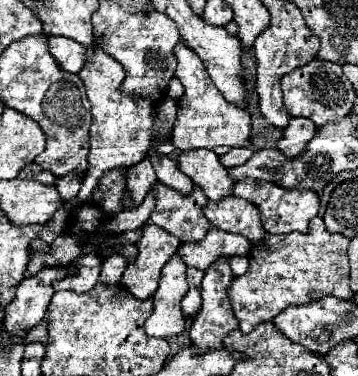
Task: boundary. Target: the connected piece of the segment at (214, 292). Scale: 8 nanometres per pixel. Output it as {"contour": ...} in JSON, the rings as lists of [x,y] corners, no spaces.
{"contour":[[[219,257],[207,271],[201,283],[201,297],[203,297],[203,307],[201,313],[193,319],[191,325],[191,341],[197,345],[197,351],[207,351],[207,349],[221,349],[223,347],[223,337],[239,329],[239,321],[233,313],[231,301],[229,301],[229,285],[233,281],[233,273],[229,269],[229,257]]]}

